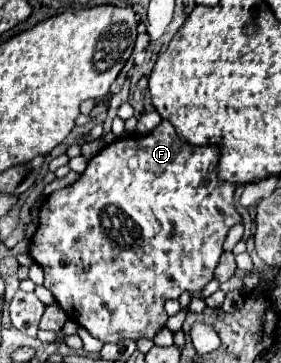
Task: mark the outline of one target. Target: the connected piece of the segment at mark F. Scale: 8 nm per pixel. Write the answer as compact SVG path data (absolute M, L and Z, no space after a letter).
M162 120L148 134L128 134L128 136L116 138L112 144L106 144L90 160L84 174L72 186L56 190L48 196L48 200L44 202L44 206L40 210L38 230L34 232L34 236L30 240L30 256L34 258L36 264L42 266L44 286L54 294L56 302L68 314L70 320L74 320L82 328L88 328L102 342L118 342L122 338L132 338L132 340L148 338L148 340L152 340L154 334L166 322L164 302L168 298L178 298L184 290L202 290L214 278L214 268L216 268L216 264L224 252L222 244L226 240L226 234L232 226L242 222L242 216L236 210L236 200L234 200L236 186L232 182L218 178L218 160L220 160L220 148L218 146L188 144L188 142L180 140L180 136L176 134L176 128L168 120Z

